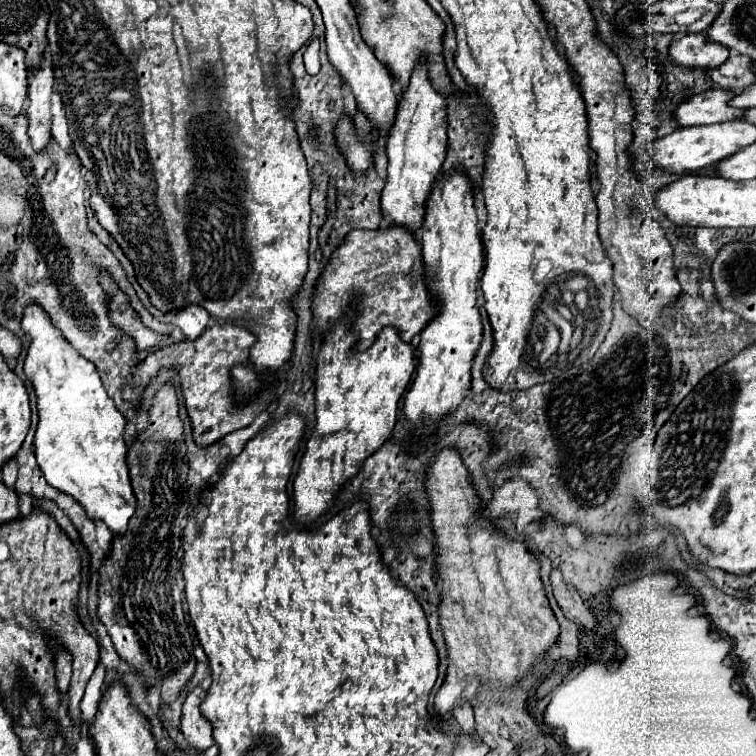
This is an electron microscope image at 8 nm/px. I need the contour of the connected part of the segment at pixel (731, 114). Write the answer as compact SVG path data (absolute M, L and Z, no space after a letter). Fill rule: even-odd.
M709 89L705 93L693 95L691 99L683 101L675 111L677 125L709 125L709 123L723 123L741 117L741 109L729 107L727 101L733 93L725 89Z

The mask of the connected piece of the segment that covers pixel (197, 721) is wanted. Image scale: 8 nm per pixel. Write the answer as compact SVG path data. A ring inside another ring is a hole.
M201 687L191 689L183 703L183 715L181 715L181 733L185 735L187 743L199 753L205 753L213 745L211 725L203 719L201 711L199 711L205 697L207 697L205 689L201 689Z

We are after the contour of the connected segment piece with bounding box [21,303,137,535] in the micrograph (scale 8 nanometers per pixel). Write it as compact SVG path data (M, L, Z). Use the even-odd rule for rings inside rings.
M37 303L23 311L21 329L29 337L25 375L35 387L39 425L35 455L49 485L73 495L91 519L103 519L113 535L123 535L135 513L135 495L127 471L125 417L107 395L97 367L81 357L51 325L49 313Z

